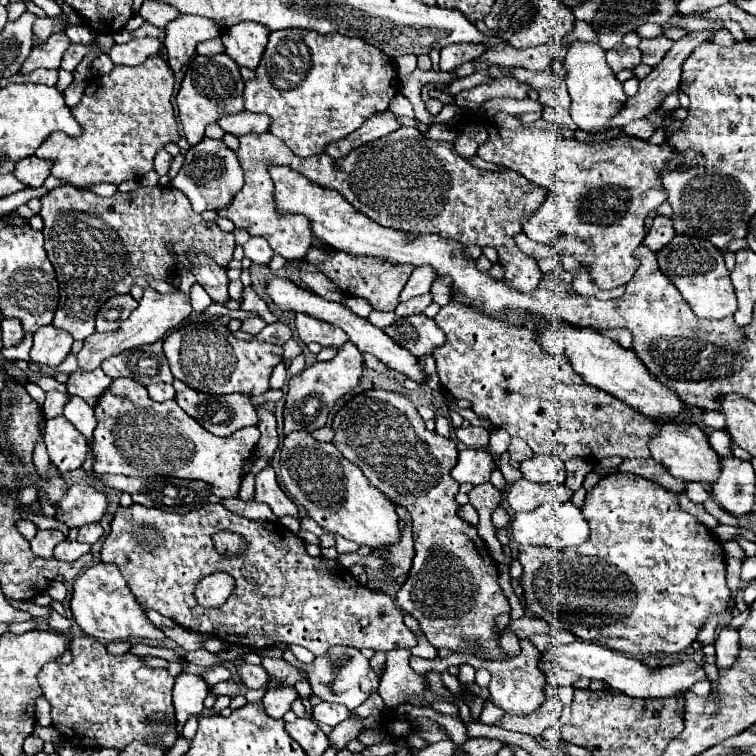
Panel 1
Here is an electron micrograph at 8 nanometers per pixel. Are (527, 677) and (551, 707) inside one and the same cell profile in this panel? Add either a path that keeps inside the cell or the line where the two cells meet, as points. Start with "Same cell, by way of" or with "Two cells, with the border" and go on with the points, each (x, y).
Two cells, with the border (505, 713), (516, 714), (516, 716), (522, 717), (532, 714), (544, 701), (543, 691), (549, 683)

